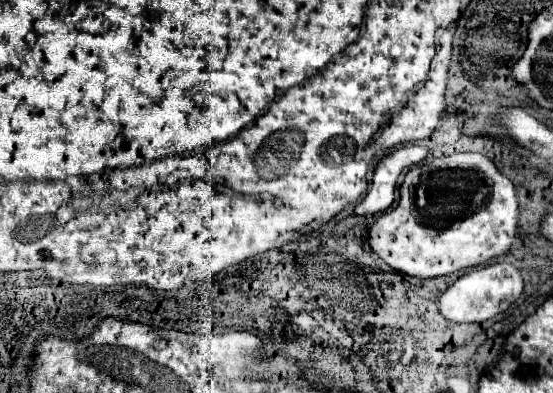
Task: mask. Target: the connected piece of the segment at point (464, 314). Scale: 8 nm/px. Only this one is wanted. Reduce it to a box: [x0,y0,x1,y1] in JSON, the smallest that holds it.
[439,262,523,322]

